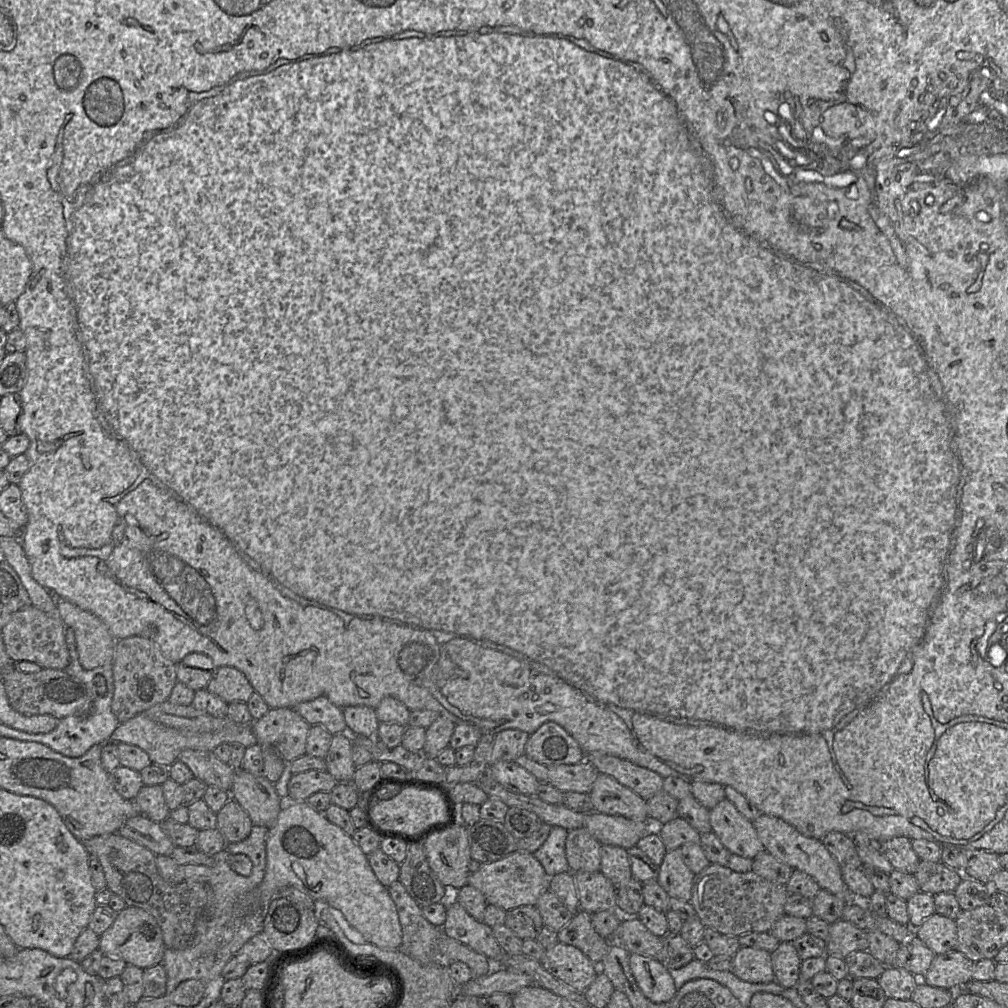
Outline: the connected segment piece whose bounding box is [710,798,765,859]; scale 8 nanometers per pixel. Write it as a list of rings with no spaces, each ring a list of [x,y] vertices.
[[[726,798],[710,809],[710,824],[712,832],[732,854],[753,859],[765,850],[753,822],[745,818]]]

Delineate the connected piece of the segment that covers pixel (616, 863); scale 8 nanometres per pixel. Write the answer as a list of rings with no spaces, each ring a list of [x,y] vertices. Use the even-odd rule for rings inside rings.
[[[614,845],[601,846],[600,872],[617,888],[632,879],[627,850]]]

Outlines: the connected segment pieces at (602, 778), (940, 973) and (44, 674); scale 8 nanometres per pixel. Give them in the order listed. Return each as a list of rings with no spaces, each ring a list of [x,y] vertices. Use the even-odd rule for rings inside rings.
[[[599,773],[588,795],[594,812],[649,820],[646,800],[611,776]]]
[[[957,950],[935,955],[925,974],[919,978],[924,983],[961,992],[973,979],[974,962]]]
[[[15,667],[7,669],[3,684],[10,705],[23,715],[50,715],[60,720],[67,716],[87,716],[90,713],[90,695],[86,687],[65,670],[44,668],[38,672],[24,673]]]

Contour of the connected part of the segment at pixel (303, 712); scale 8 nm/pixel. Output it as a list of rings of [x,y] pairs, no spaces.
[[[326,697],[300,703],[292,709],[311,726],[321,726],[333,736],[348,734],[342,708],[335,706]]]

